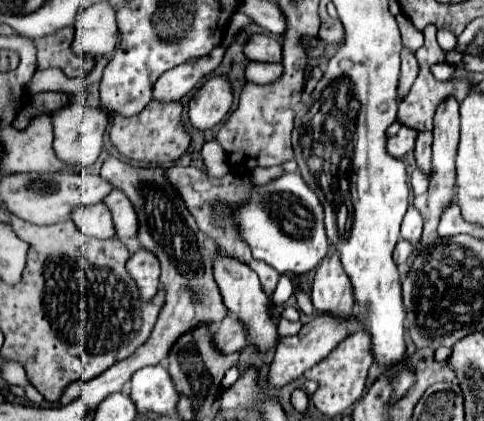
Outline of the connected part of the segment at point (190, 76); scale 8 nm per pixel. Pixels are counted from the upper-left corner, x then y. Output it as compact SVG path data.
M218 45L212 49L212 53L208 53L208 57L204 57L204 61L196 61L196 65L180 65L166 71L164 77L160 77L152 87L152 99L164 103L180 101L204 75L212 73L220 65L222 57L224 45Z

